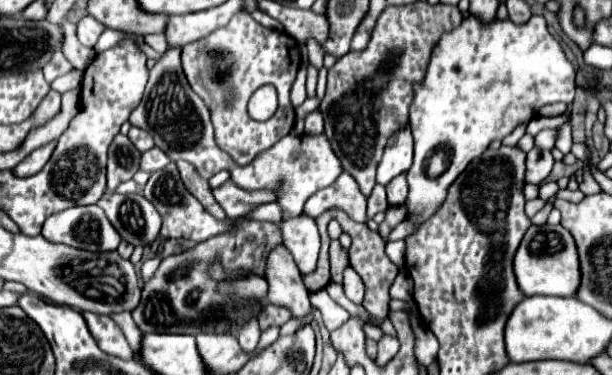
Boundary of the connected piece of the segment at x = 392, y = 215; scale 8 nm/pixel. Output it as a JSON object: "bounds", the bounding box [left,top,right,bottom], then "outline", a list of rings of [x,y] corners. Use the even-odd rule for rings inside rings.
{"bounds":[378,204,406,238],"outline":[[[398,204],[398,206],[390,206],[388,210],[386,210],[386,218],[384,218],[384,222],[380,224],[380,228],[378,228],[378,234],[382,236],[382,238],[386,238],[388,234],[390,234],[390,230],[394,228],[394,226],[398,226],[404,218],[406,218],[406,204]]]}

